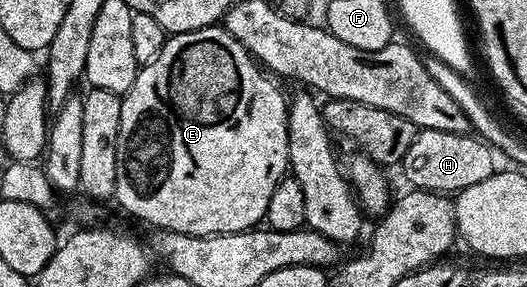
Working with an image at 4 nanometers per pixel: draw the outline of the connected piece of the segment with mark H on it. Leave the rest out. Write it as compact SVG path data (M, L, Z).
M422 129L416 131L413 146L401 162L403 176L410 187L425 192L457 194L477 182L485 182L497 171L496 153L490 144L478 135L465 133L445 133L442 130Z

